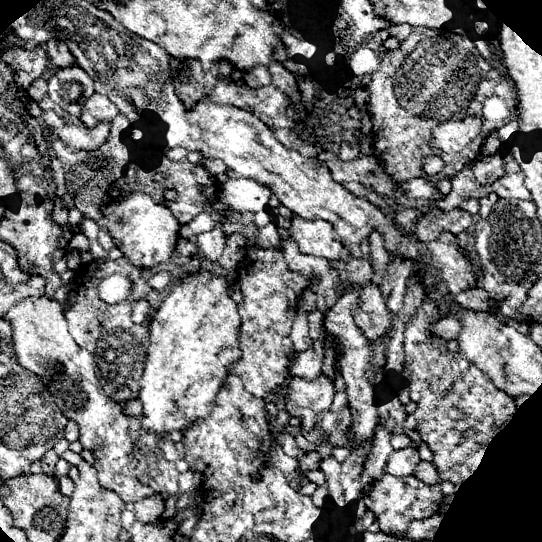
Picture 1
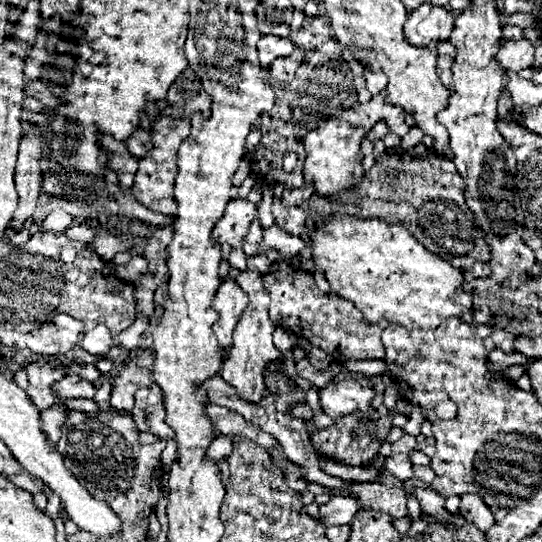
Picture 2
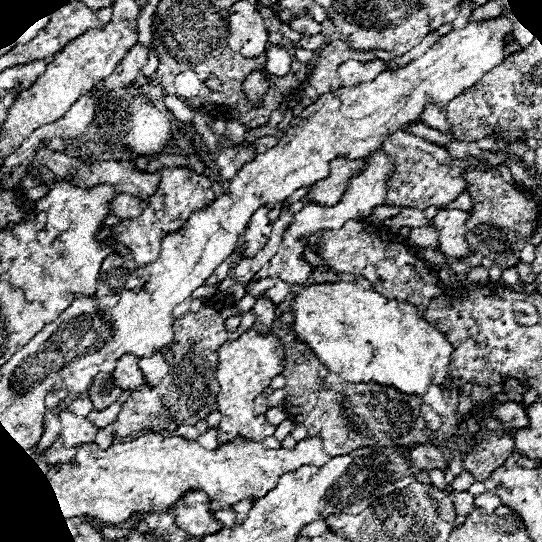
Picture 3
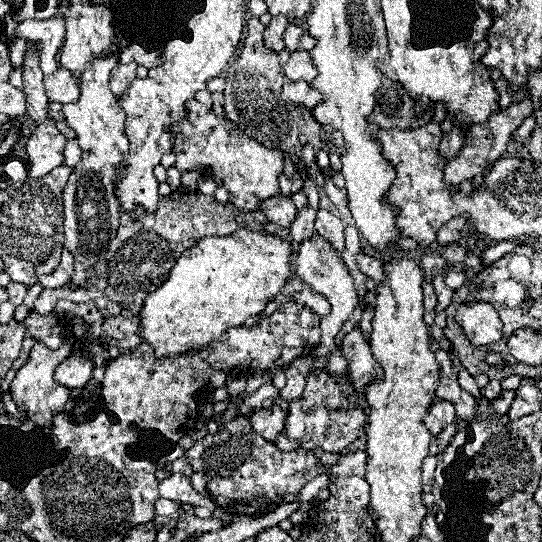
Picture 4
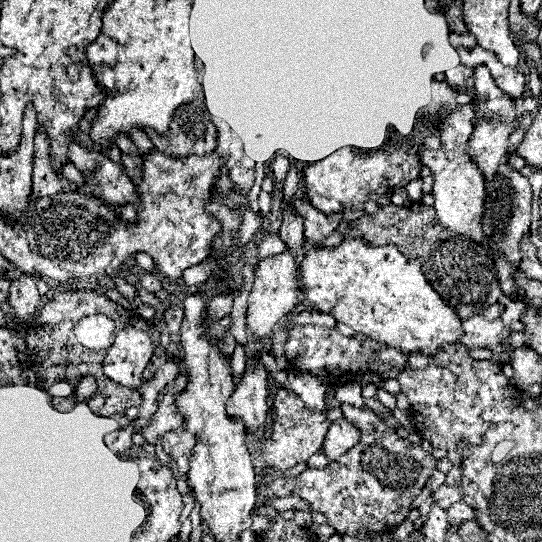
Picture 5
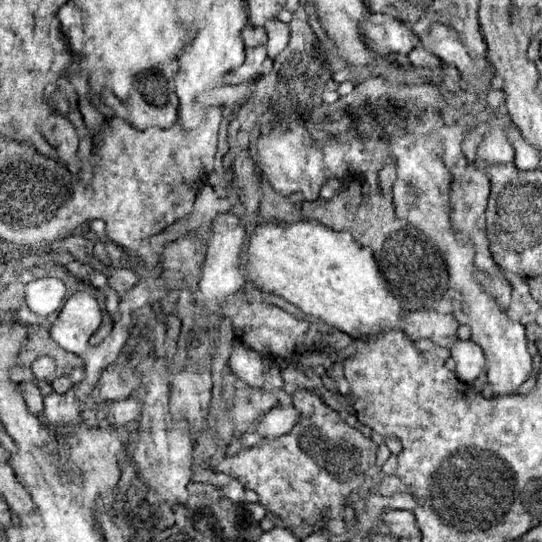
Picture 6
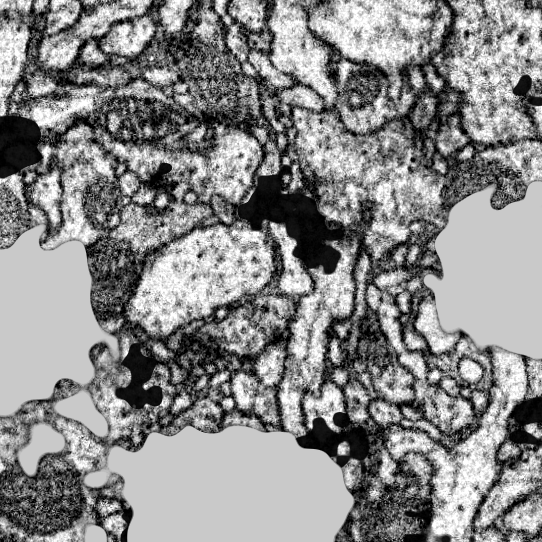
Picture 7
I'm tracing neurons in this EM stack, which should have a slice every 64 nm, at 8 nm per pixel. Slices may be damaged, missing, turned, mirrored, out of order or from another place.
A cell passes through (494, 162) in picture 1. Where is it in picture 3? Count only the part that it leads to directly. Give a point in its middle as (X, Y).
(303, 24)

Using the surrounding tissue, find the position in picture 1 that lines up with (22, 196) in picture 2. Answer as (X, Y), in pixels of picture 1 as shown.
(371, 17)

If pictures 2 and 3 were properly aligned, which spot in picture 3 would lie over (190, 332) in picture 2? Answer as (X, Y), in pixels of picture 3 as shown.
(319, 143)

